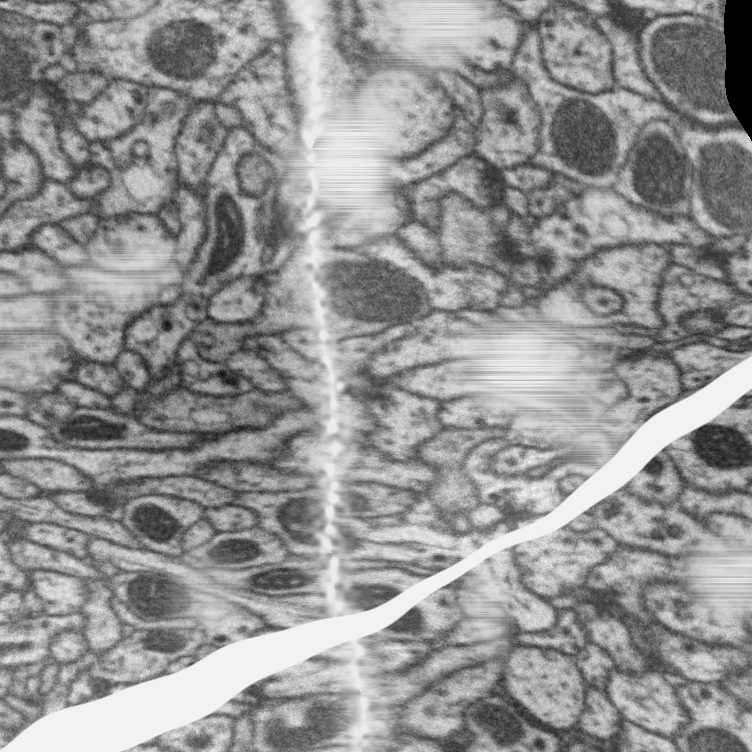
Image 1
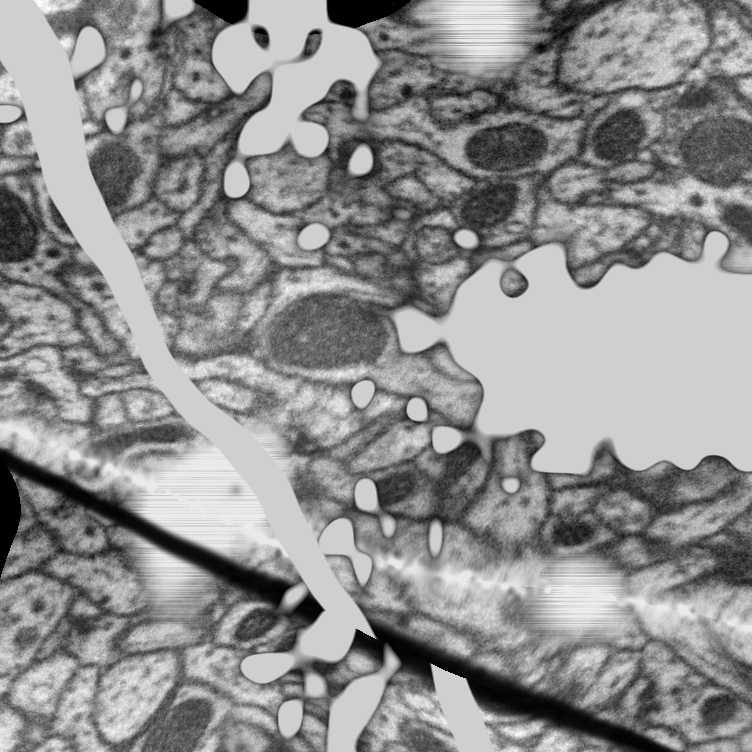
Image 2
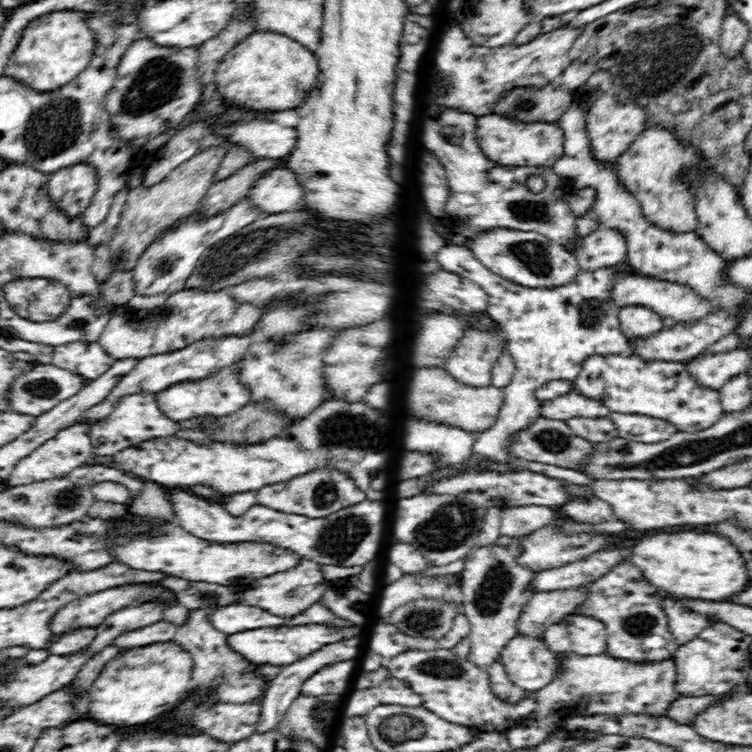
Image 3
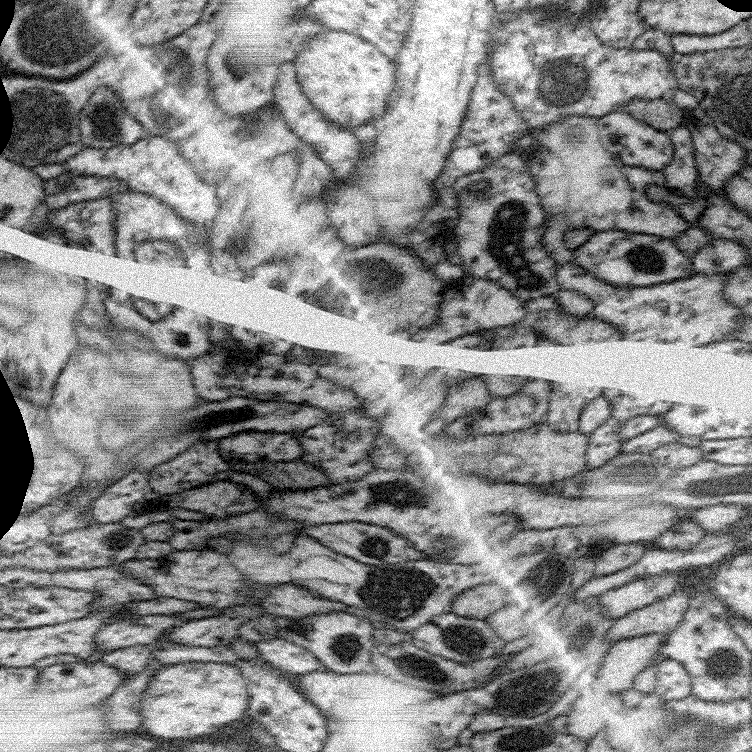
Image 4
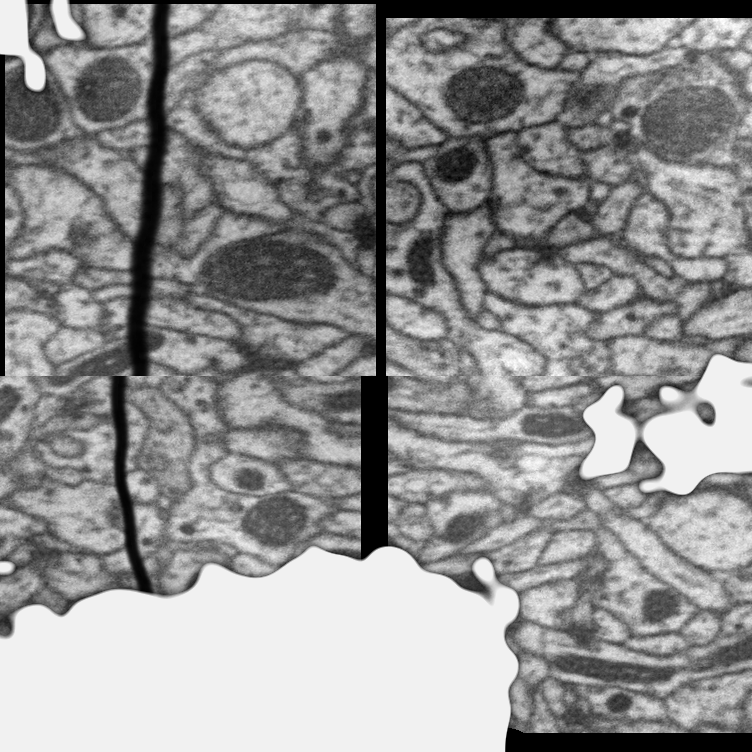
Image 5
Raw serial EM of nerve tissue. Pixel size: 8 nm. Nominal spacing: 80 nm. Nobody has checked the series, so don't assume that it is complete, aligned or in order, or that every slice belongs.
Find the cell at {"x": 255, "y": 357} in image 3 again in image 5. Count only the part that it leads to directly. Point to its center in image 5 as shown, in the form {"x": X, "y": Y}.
{"x": 269, "y": 528}

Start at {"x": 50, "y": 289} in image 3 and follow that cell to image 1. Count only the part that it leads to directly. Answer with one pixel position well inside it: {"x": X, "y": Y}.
{"x": 603, "y": 301}

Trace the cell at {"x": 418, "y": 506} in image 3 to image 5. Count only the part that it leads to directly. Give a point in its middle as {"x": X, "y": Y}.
{"x": 461, "y": 518}

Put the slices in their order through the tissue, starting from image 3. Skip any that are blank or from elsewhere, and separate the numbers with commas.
3, 4, 1, 5, 2

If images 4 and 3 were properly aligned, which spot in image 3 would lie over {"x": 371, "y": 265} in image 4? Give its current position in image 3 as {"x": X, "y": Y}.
{"x": 301, "y": 224}

